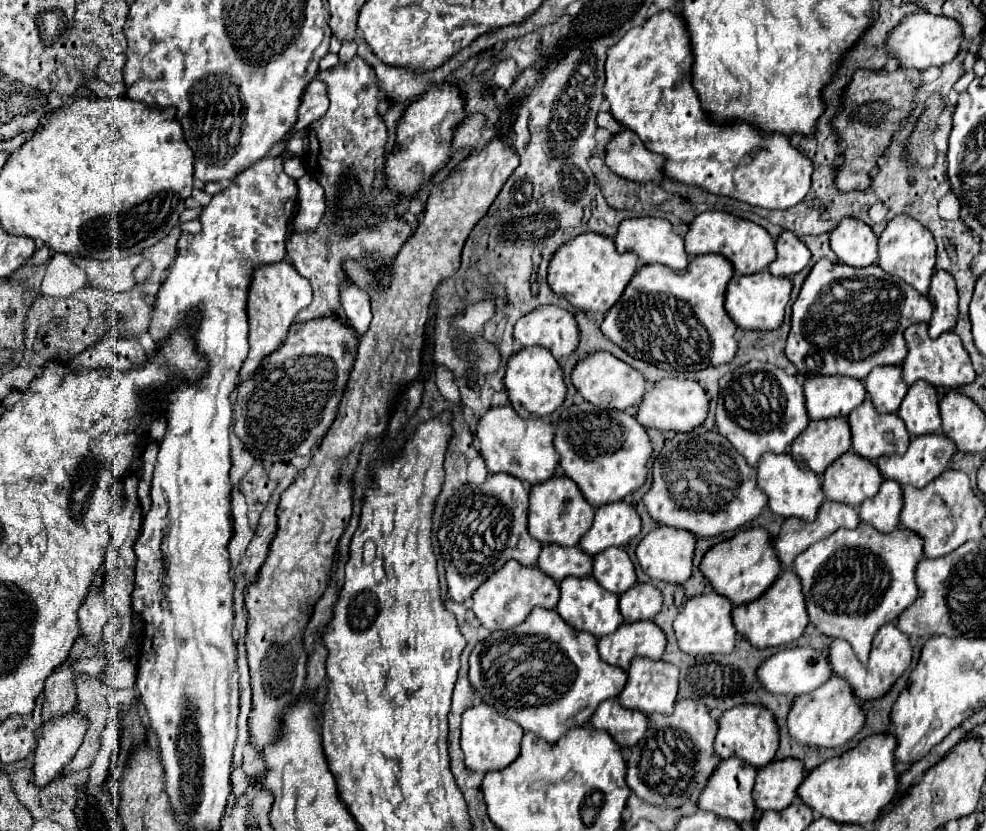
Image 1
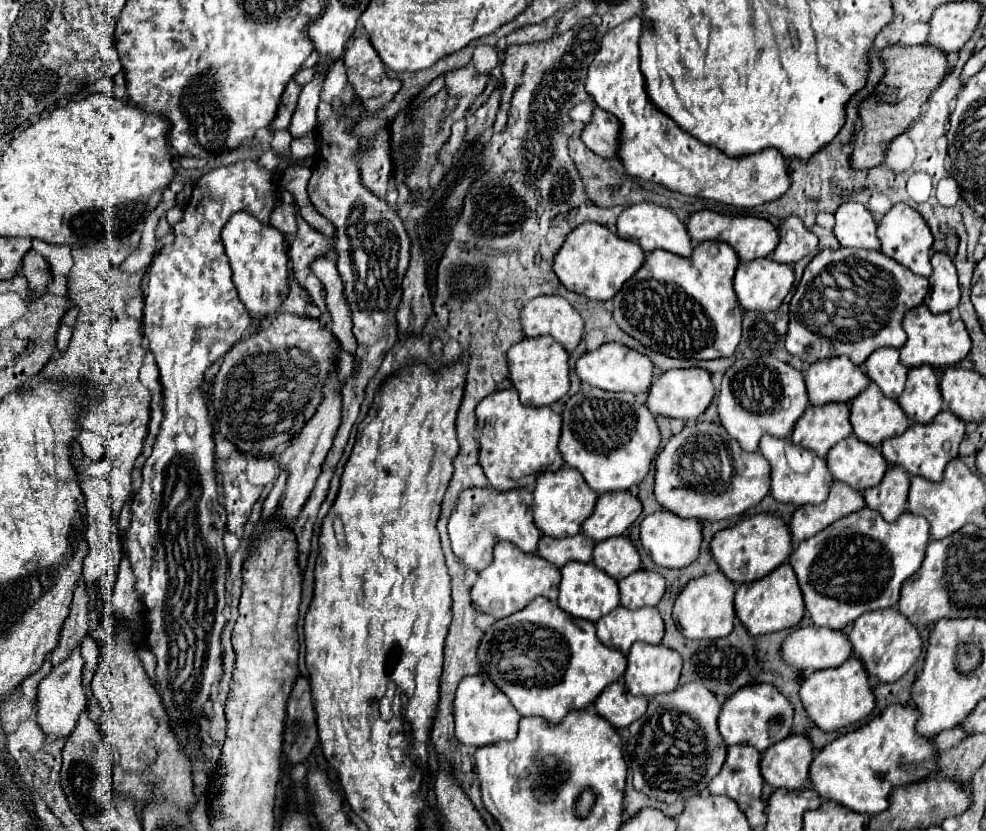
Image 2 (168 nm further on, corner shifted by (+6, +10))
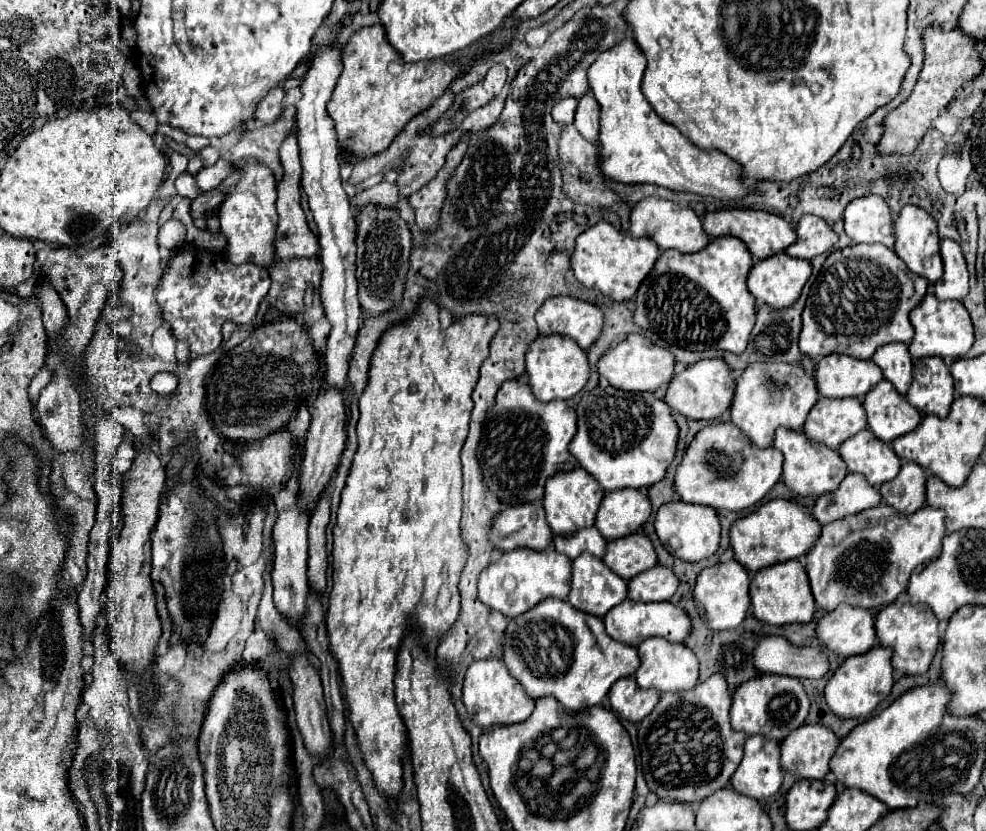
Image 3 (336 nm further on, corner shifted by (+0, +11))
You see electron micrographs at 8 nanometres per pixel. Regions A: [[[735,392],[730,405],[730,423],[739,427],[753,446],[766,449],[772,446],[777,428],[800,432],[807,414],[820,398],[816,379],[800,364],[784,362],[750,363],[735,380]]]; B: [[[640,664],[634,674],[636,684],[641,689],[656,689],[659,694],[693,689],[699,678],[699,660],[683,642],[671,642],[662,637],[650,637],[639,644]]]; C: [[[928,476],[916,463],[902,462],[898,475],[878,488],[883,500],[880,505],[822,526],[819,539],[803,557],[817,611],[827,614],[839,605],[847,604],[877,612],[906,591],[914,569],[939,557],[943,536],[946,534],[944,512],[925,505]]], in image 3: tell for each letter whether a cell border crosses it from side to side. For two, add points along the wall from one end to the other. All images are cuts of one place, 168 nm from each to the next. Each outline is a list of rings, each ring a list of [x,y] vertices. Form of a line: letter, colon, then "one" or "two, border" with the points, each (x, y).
A: one
B: one
C: two, border (883, 502), (900, 514), (908, 514), (924, 506)

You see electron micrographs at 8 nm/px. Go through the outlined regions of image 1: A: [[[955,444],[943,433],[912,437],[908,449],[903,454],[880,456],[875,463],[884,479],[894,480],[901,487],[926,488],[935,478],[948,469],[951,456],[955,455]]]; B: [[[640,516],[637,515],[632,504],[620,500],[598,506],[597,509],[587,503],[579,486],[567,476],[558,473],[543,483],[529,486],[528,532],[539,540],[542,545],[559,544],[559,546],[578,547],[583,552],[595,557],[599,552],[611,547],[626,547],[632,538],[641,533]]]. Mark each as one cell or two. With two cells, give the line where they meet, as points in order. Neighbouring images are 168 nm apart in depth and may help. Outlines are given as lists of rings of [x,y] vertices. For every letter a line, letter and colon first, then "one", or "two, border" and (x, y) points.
A: one
B: two, border (595, 508), (592, 523), (580, 538), (578, 546)

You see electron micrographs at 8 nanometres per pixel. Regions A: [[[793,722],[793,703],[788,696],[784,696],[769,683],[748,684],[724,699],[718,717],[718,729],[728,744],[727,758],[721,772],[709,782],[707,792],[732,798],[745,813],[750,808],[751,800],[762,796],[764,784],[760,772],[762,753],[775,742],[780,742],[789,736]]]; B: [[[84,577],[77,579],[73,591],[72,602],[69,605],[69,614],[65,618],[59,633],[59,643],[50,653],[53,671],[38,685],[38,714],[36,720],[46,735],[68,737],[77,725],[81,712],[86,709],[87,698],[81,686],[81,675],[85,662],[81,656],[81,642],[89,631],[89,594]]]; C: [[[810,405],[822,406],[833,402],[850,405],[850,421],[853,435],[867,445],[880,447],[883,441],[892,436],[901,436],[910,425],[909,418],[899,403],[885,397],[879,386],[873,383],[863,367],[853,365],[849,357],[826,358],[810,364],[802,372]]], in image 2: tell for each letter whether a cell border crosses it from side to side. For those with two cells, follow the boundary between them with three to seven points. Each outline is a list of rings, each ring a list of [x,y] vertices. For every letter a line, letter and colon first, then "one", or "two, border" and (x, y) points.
A: two, border (728, 746), (747, 744), (756, 748), (761, 753)
B: two, border (80, 643), (66, 658), (54, 667)
C: two, border (871, 380), (860, 392), (849, 404)

